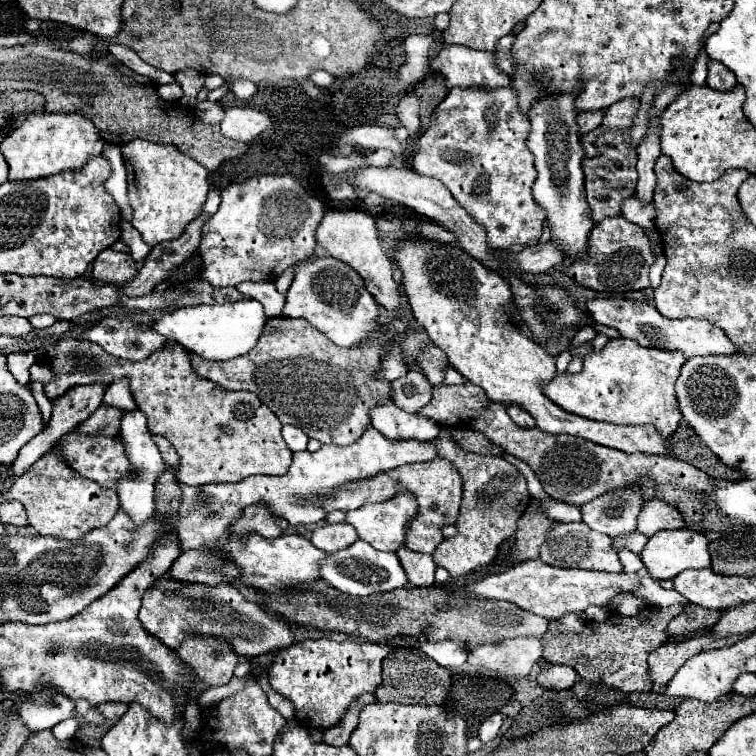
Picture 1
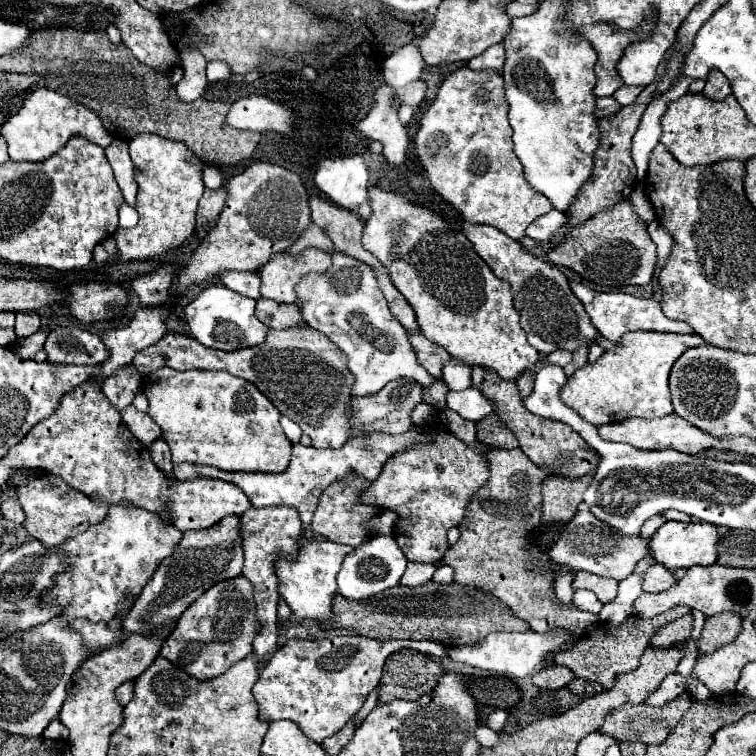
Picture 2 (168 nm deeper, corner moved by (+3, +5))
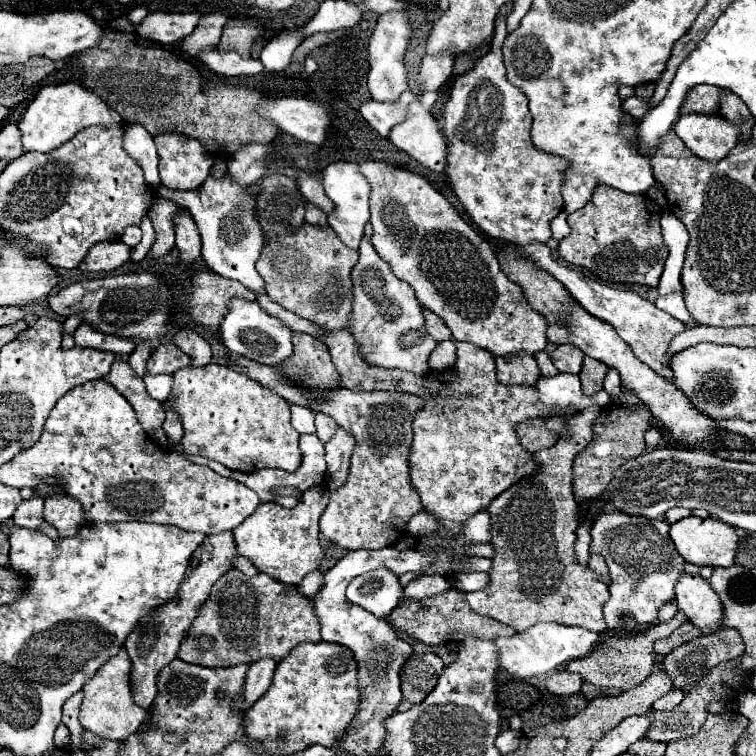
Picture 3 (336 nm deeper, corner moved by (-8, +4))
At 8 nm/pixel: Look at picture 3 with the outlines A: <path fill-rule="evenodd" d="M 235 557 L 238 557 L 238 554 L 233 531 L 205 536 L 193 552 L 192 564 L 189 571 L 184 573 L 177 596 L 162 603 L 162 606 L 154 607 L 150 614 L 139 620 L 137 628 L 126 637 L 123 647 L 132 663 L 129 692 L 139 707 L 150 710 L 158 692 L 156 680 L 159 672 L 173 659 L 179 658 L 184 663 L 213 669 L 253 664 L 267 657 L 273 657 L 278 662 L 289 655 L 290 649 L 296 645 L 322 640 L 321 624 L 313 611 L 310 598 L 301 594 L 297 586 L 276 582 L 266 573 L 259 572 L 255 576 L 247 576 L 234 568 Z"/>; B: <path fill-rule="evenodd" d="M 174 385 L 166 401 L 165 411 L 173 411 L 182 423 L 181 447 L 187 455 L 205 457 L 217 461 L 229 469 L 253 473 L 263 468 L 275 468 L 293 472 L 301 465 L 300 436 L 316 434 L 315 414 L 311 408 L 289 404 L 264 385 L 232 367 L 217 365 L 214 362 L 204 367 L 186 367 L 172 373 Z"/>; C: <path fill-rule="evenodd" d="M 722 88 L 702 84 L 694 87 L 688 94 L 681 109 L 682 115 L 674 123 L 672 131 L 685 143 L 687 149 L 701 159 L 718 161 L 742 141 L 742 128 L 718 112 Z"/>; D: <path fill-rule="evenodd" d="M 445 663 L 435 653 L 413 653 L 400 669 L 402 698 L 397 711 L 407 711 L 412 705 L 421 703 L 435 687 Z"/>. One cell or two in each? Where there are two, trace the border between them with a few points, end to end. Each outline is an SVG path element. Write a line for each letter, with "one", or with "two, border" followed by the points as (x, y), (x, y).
A: two, border (234, 568), (225, 572), (212, 585), (207, 598), (181, 639), (177, 657)
B: two, border (290, 404), (290, 423), (300, 435)
C: two, border (717, 112), (690, 112), (682, 114)
D: one

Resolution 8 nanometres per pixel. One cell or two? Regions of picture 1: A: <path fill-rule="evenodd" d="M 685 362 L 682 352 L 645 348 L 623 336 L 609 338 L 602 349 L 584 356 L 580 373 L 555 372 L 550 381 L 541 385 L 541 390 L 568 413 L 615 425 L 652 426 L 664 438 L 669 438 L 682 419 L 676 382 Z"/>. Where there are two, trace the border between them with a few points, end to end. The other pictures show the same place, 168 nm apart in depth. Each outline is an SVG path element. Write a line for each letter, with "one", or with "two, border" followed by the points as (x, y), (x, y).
A: one

